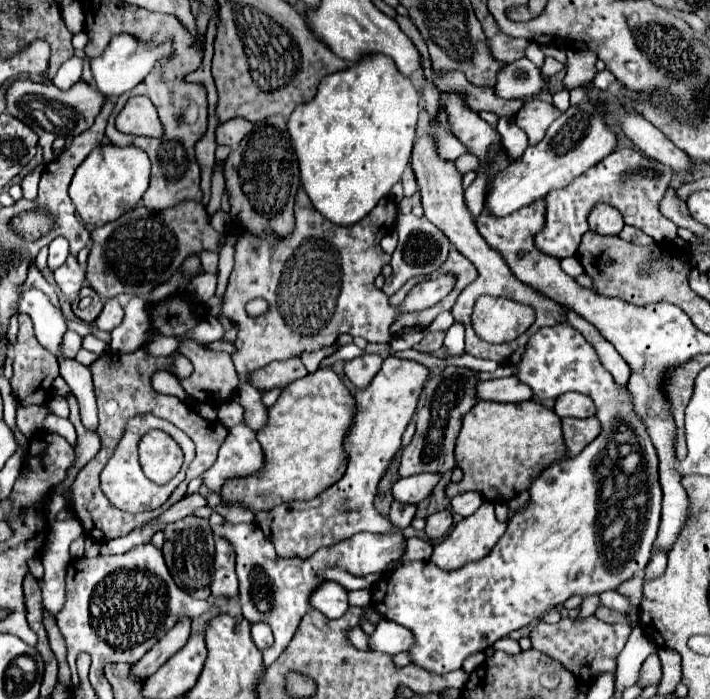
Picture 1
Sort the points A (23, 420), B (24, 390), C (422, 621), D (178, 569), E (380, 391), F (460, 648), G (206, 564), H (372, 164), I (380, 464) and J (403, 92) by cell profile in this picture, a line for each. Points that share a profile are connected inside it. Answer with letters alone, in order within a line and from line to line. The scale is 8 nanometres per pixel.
A
B
C F
D G
E I
H J

